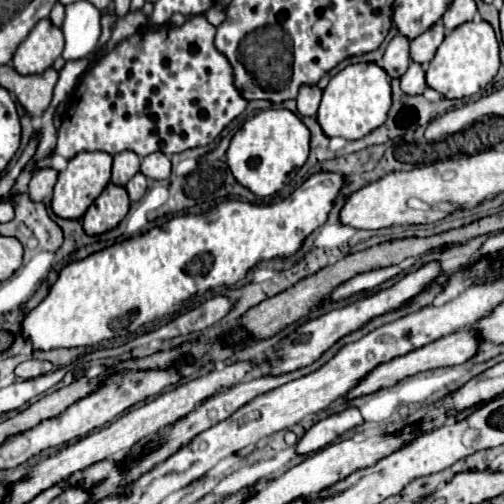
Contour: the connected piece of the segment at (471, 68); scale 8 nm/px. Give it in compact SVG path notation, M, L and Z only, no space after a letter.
M470 20L450 30L426 70L426 84L446 98L466 98L488 86L500 68L500 48L486 20Z

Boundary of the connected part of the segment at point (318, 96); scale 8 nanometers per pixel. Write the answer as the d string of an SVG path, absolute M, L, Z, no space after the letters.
M300 86L300 92L298 92L298 112L302 116L316 116L318 112L318 106L320 106L320 100L322 100L322 90L318 86Z

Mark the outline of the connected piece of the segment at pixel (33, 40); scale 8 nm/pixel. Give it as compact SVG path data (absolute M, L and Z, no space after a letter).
M40 20L40 24L36 24L36 28L28 34L28 40L16 48L12 66L20 74L40 74L54 64L54 60L62 54L62 48L62 30L50 20Z

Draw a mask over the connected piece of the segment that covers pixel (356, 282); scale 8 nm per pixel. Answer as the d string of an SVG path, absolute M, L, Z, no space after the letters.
M390 266L390 268L380 268L380 270L372 270L372 272L358 274L358 276L354 276L352 280L344 282L340 288L336 288L336 292L332 292L332 298L334 298L334 300L340 300L340 298L346 298L346 296L356 294L356 292L372 290L372 288L380 286L382 282L386 282L388 278L396 276L398 272L400 272L398 266Z

